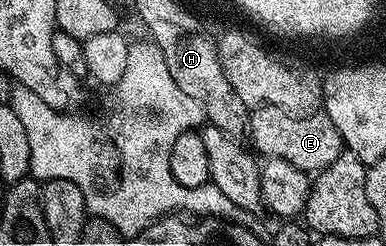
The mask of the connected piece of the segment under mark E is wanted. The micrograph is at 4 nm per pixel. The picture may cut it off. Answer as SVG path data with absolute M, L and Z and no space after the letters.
M263 104L249 113L248 136L249 132L250 140L254 143L253 151L259 157L291 162L307 174L327 168L344 150L340 130L336 130L336 126L332 126L332 122L324 114L293 116L283 108Z

